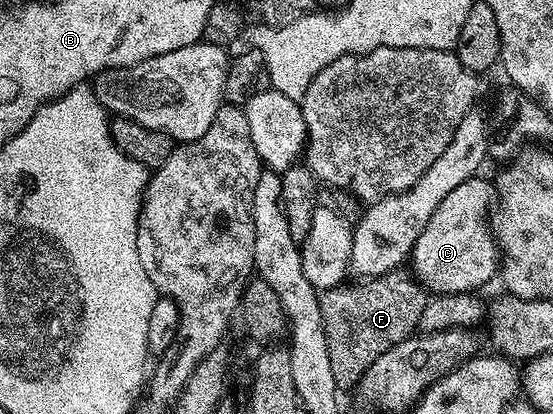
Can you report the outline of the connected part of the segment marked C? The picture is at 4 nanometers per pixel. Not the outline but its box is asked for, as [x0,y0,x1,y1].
[409,174,501,294]

